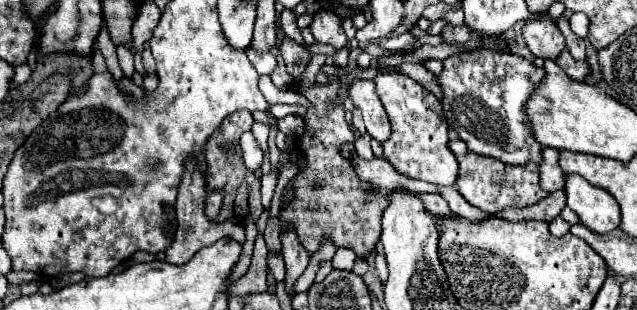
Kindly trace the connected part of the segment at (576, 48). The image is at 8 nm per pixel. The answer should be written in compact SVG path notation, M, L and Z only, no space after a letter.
M564 17L558 19L558 27L560 27L560 31L562 31L564 39L566 39L566 49L570 51L570 55L572 55L576 61L584 61L584 59L586 59L586 55L584 55L586 41L580 39L576 33L572 33L572 29L570 29L570 25L568 25L568 21L566 21Z

